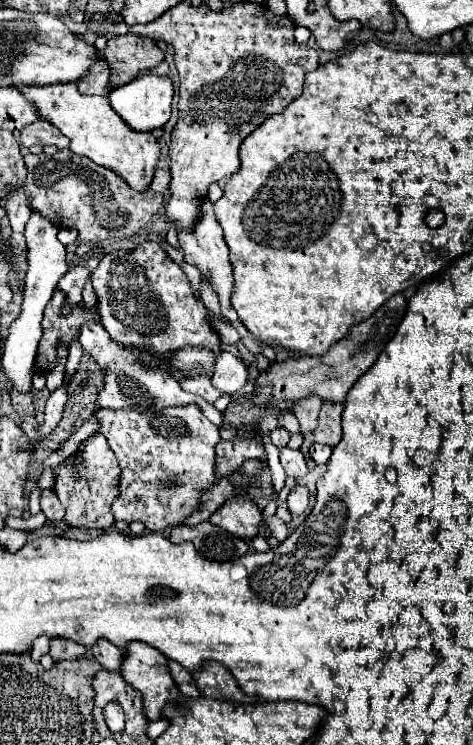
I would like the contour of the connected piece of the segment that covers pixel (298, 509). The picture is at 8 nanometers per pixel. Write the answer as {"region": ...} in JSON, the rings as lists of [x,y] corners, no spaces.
{"region":[[[297,485],[297,487],[291,491],[287,503],[289,503],[289,511],[291,511],[293,515],[305,513],[307,507],[309,507],[309,489],[307,489],[305,485]]]}

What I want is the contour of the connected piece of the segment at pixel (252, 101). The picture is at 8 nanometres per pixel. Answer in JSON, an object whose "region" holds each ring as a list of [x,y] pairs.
{"region":[[[241,1],[223,11],[211,11],[205,5],[191,7],[179,3],[169,9],[159,23],[129,27],[135,35],[145,35],[153,41],[165,41],[175,49],[175,67],[179,71],[179,119],[171,131],[169,161],[171,161],[171,199],[165,205],[167,221],[183,231],[193,231],[201,217],[201,203],[207,197],[211,183],[231,177],[239,169],[239,145],[267,117],[281,113],[303,91],[305,73],[317,69],[317,51],[307,43],[299,45],[293,39],[293,21],[267,11],[263,5]]]}

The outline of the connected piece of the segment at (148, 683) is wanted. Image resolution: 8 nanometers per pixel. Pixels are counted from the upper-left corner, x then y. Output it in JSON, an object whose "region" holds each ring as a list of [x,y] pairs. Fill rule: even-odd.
{"region":[[[133,641],[127,645],[125,649],[125,659],[123,659],[123,667],[121,667],[121,675],[123,679],[137,691],[141,691],[141,699],[143,699],[143,707],[145,707],[145,715],[149,721],[157,721],[161,715],[161,709],[167,705],[167,701],[177,701],[179,699],[179,691],[175,681],[169,677],[169,667],[167,667],[167,659],[163,653],[157,653],[157,649],[153,649],[151,645],[145,645],[141,641]]]}

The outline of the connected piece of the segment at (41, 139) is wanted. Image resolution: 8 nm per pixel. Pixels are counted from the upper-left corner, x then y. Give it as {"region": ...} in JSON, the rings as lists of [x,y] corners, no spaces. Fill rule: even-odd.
{"region":[[[37,119],[35,123],[31,123],[29,127],[25,127],[19,133],[19,143],[23,147],[31,147],[35,143],[39,145],[55,145],[57,149],[67,149],[69,141],[65,141],[65,135],[59,133],[59,129],[53,129],[53,125],[49,125],[47,121]]]}

